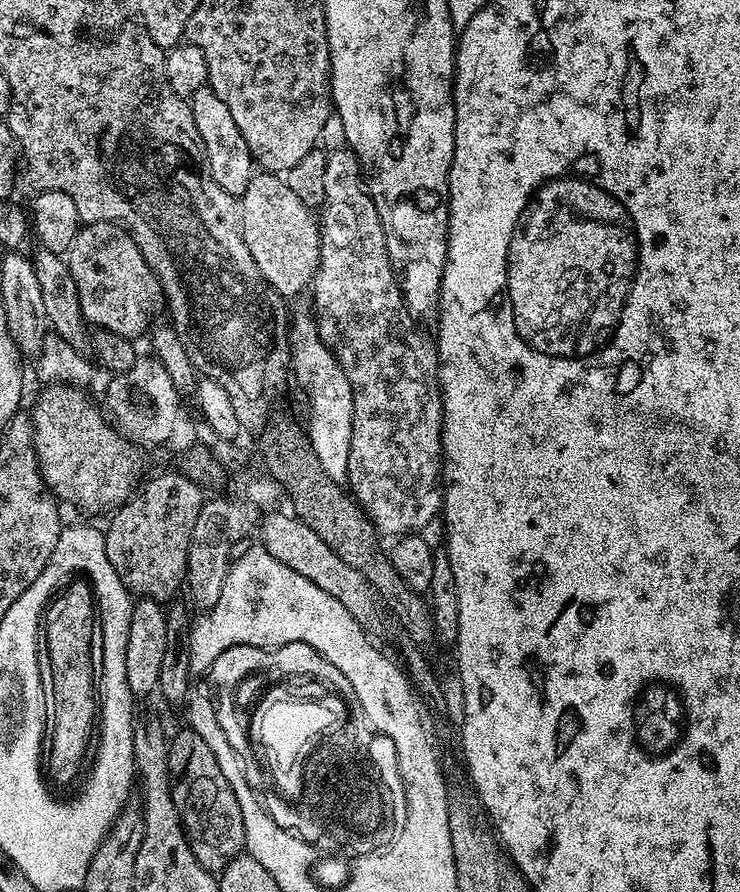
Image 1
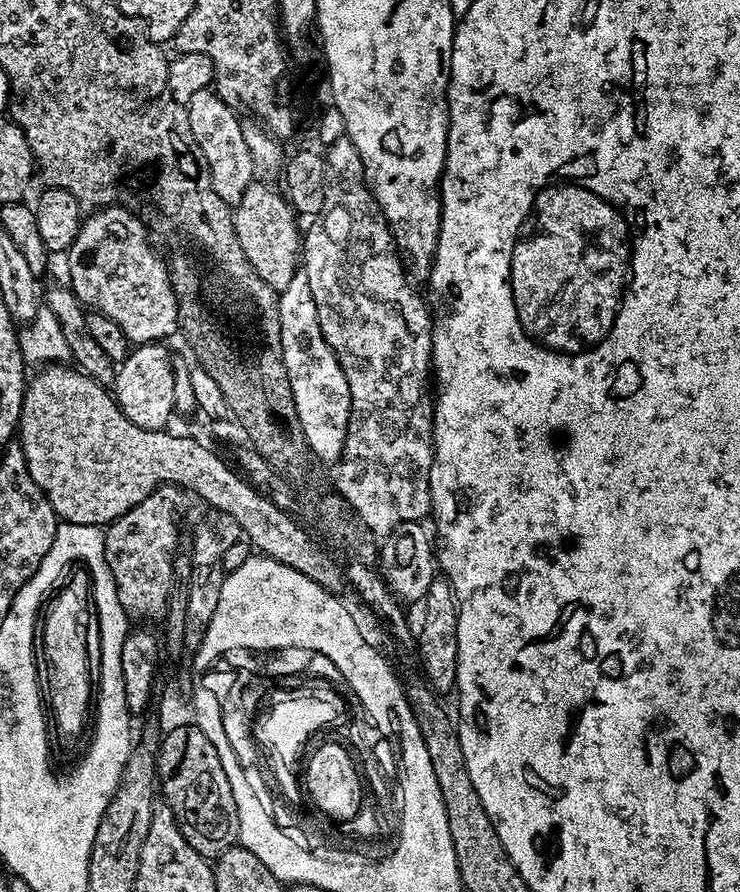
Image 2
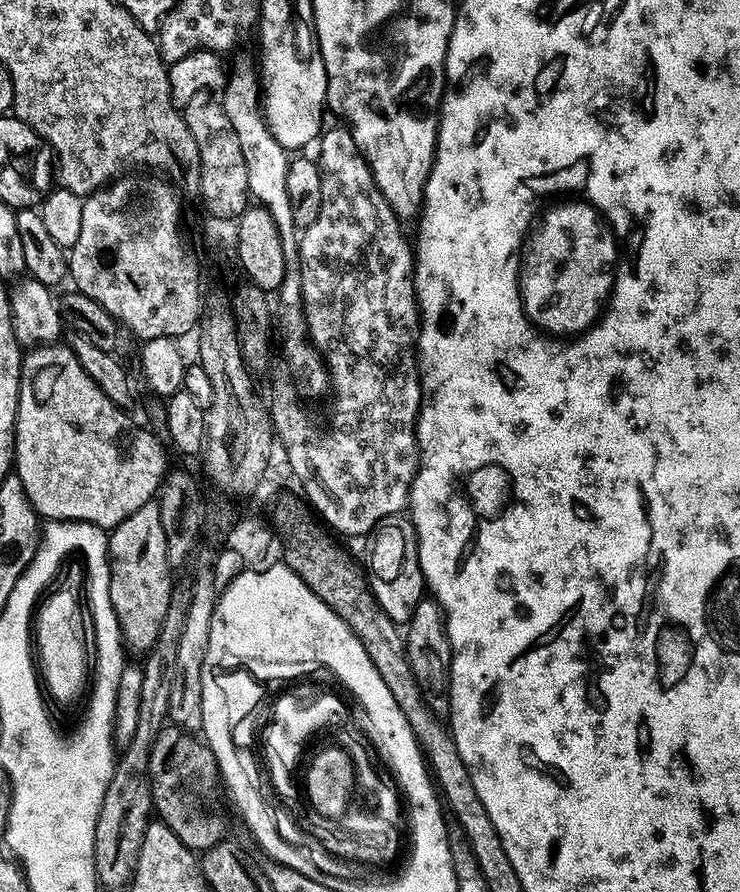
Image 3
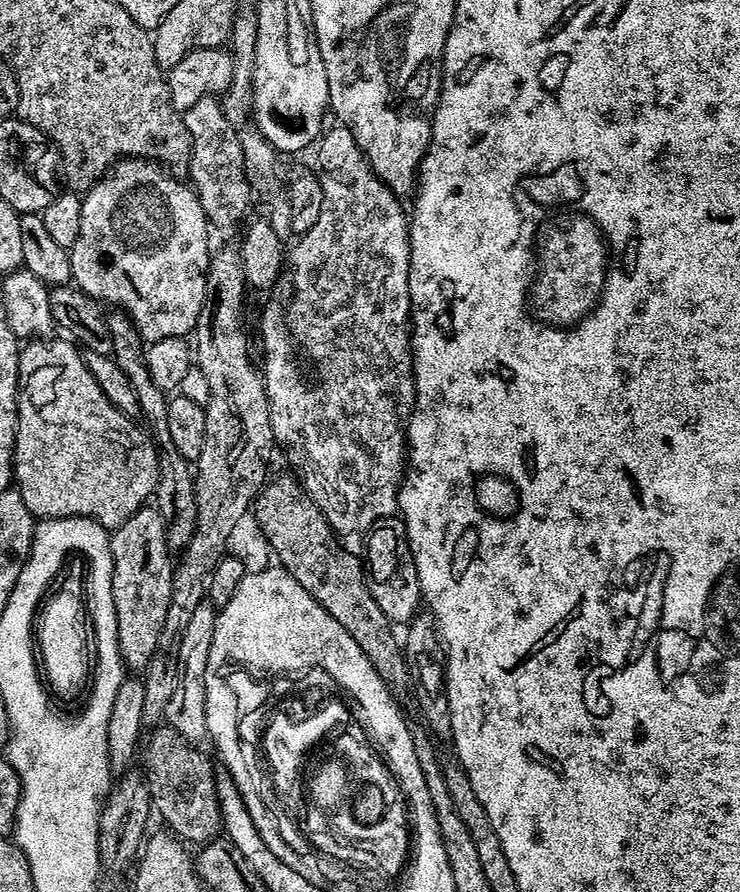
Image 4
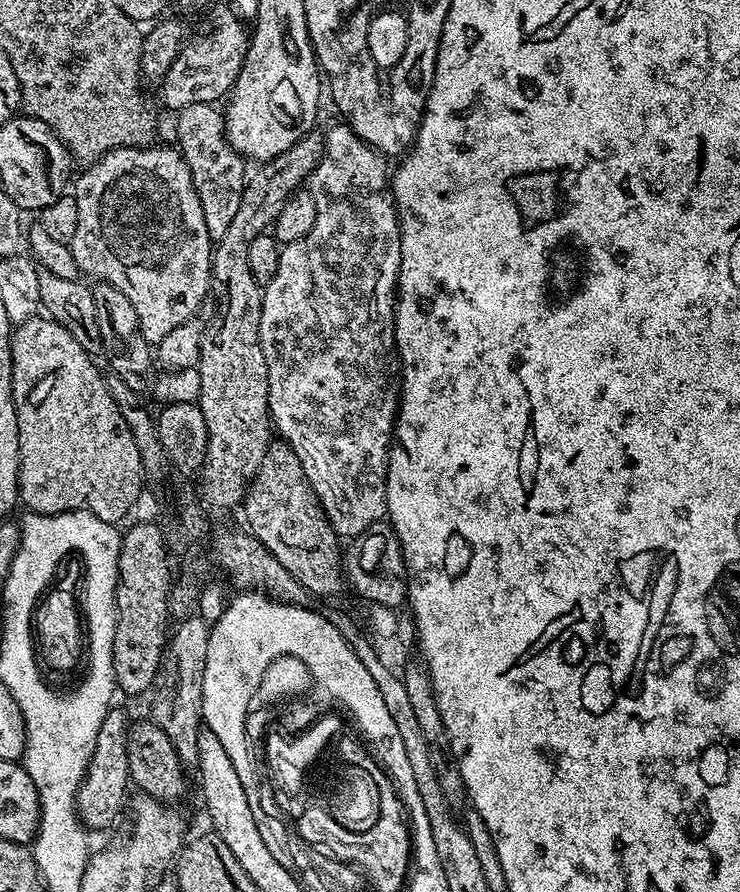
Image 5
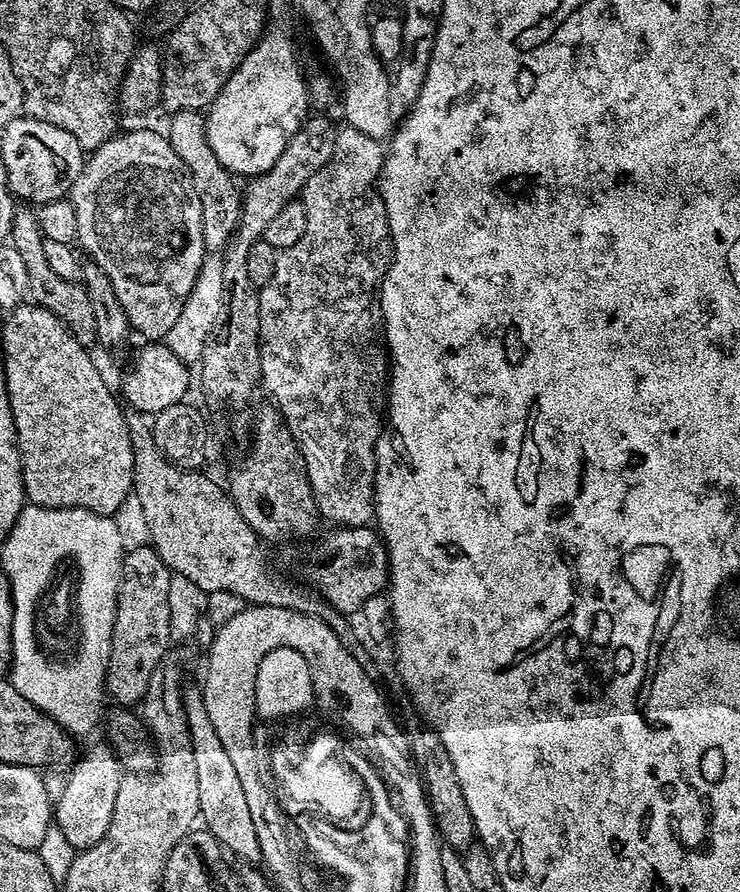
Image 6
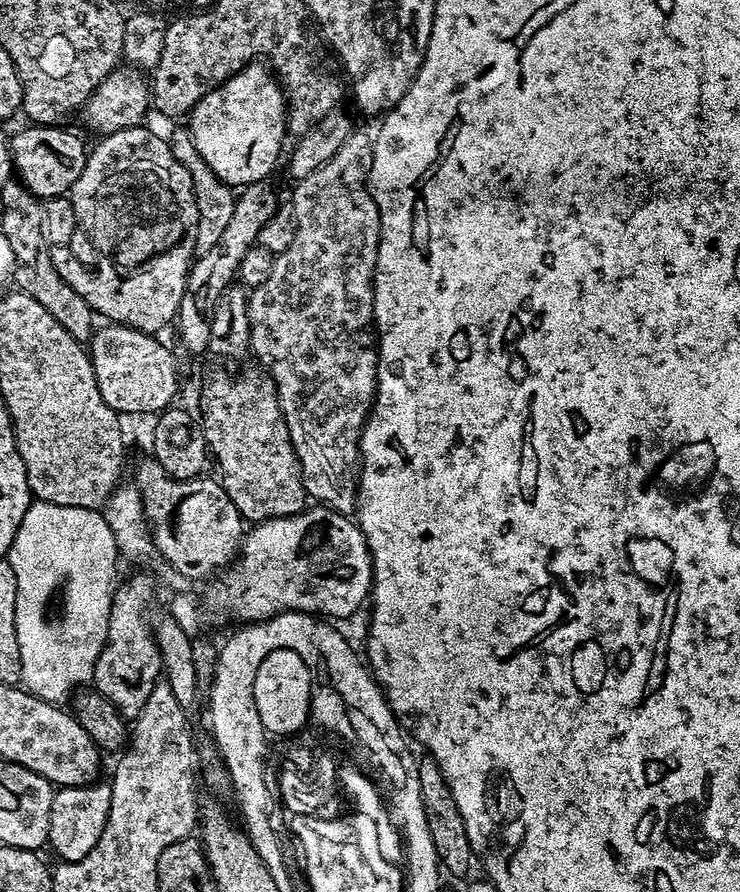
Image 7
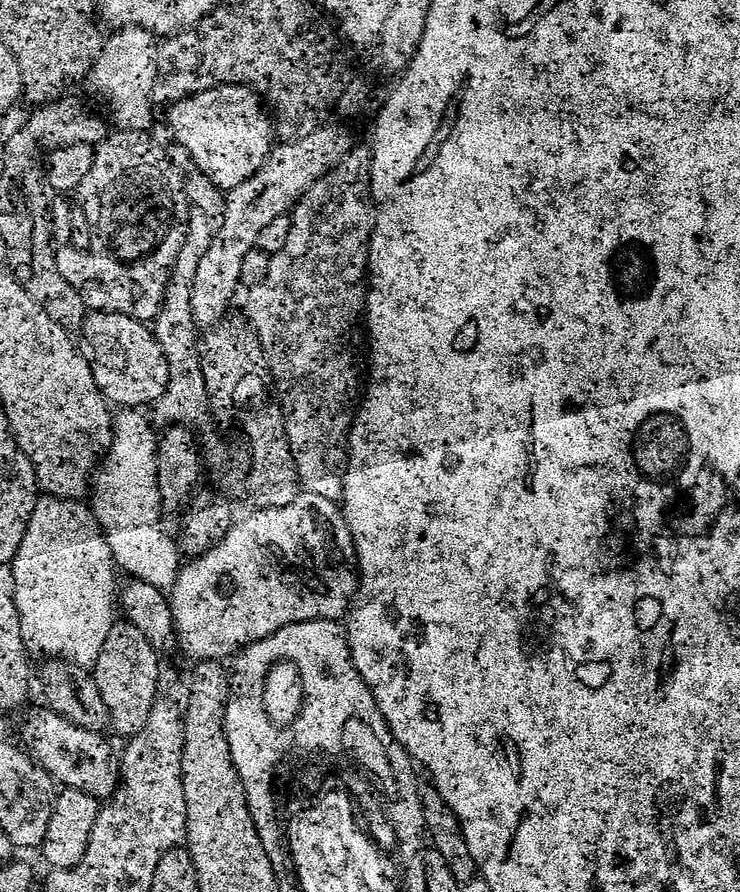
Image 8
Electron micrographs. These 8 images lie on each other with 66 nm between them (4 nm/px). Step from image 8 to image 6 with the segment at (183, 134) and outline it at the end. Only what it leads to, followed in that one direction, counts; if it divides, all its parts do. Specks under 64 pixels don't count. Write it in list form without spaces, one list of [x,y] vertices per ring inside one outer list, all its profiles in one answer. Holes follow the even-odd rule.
[[[269,27],[260,37],[260,41],[244,55],[244,61],[236,67],[234,74],[224,81],[222,90],[212,99],[206,109],[206,138],[210,150],[214,150],[214,158],[226,166],[226,170],[237,178],[260,176],[274,162],[278,162],[278,154],[286,150],[286,142],[304,125],[309,115],[310,88],[306,76],[300,73],[300,60],[296,57],[296,48],[284,28]]]

